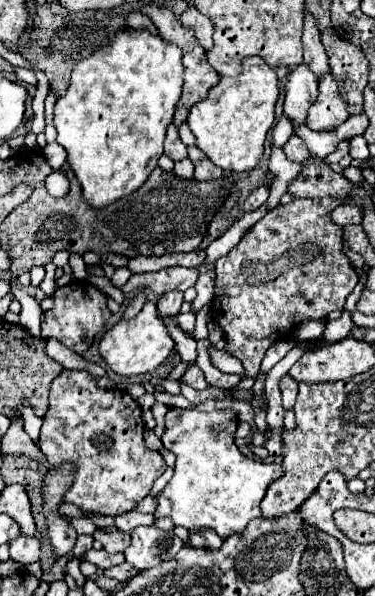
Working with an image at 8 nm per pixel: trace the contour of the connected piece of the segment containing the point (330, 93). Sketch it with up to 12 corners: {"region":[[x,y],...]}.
{"region":[[319,77],[307,113],[310,129],[334,129],[349,119],[343,81]]}

